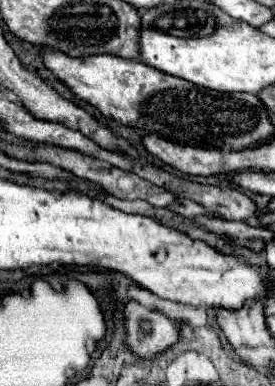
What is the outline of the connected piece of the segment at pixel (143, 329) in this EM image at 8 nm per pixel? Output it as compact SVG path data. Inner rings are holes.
M127 301L123 315L125 347L141 359L153 359L179 341L179 319L169 319L165 313L137 301Z

